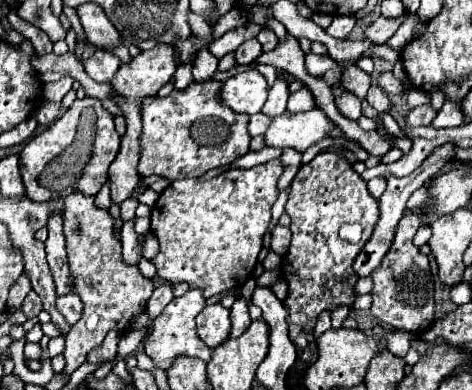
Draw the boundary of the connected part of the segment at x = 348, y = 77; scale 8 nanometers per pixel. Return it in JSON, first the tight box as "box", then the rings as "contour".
{"box":[342,70,370,100],"contour":[[[344,70],[342,86],[363,100],[370,87],[370,75],[362,72],[362,70]]]}

